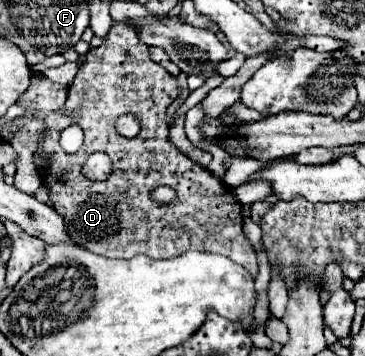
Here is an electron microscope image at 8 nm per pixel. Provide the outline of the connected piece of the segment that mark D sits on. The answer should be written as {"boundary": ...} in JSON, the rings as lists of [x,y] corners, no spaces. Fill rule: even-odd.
{"boundary":[[[115,23],[107,39],[103,41],[103,45],[87,53],[87,61],[79,67],[79,73],[69,87],[65,109],[73,109],[73,115],[65,117],[61,113],[51,113],[47,117],[47,131],[39,147],[45,149],[47,153],[49,169],[43,173],[43,183],[51,191],[53,209],[65,217],[69,225],[67,231],[71,239],[75,241],[75,245],[85,247],[97,255],[115,257],[115,259],[131,259],[143,253],[155,259],[169,259],[169,257],[181,255],[183,251],[213,251],[243,265],[251,273],[251,277],[257,277],[259,263],[249,239],[243,233],[241,203],[205,167],[193,163],[169,141],[169,125],[165,123],[165,109],[177,99],[177,95],[179,95],[177,79],[169,75],[163,67],[159,67],[159,63],[153,63],[149,59],[149,47],[139,41],[131,25]],[[123,113],[135,113],[141,119],[141,133],[135,139],[125,139],[115,131],[115,121]],[[77,121],[81,121],[85,141],[77,153],[67,155],[59,147],[57,137],[61,135],[65,127]],[[91,149],[105,151],[113,159],[113,173],[105,181],[91,181],[81,173],[83,163],[89,157]],[[159,185],[167,185],[175,189],[177,197],[167,205],[153,201],[149,193]]]}

